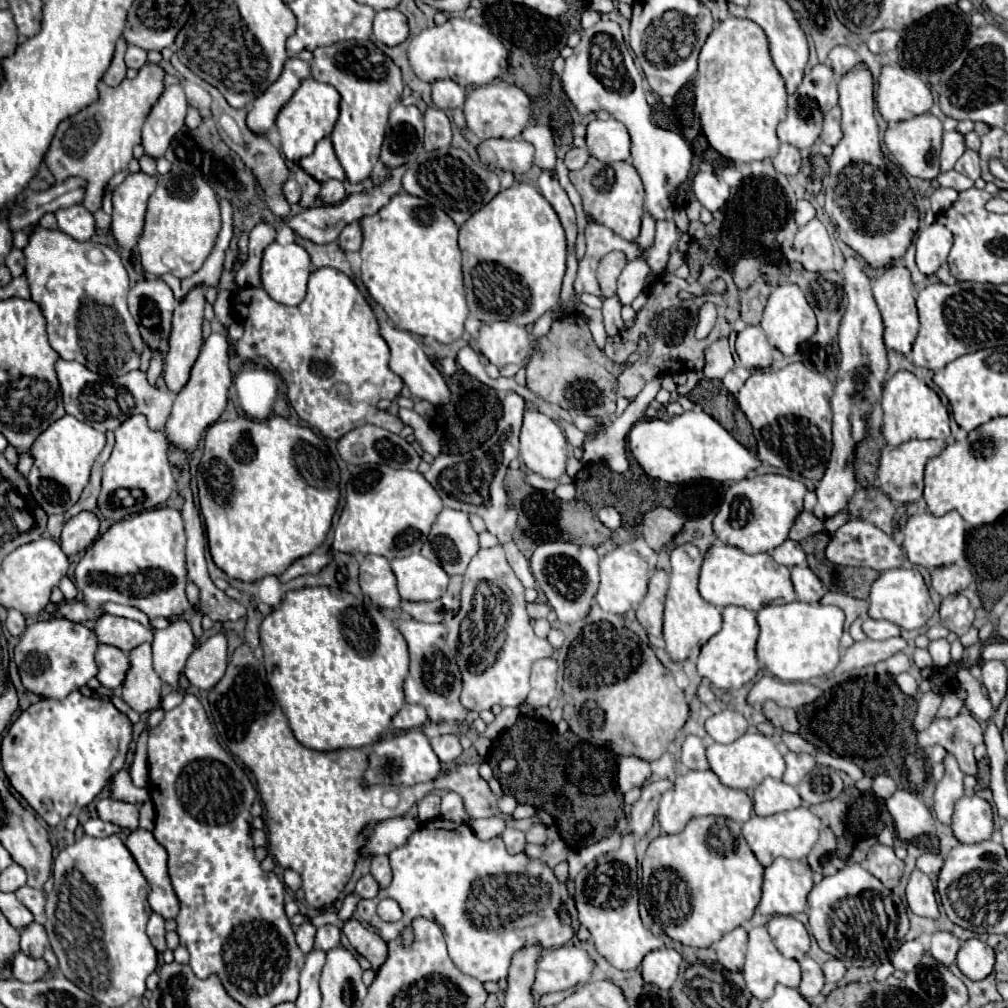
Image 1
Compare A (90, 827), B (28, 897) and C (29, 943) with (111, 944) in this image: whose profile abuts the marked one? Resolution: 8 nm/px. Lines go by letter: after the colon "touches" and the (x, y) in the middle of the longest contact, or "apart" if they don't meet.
A: touches (98, 836)
B: touches (44, 905)
C: touches (46, 933)

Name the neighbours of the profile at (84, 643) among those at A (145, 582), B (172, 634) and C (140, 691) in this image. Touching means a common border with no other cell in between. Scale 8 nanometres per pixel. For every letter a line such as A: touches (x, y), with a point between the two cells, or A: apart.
A: touches (70, 620)
B: apart
C: apart

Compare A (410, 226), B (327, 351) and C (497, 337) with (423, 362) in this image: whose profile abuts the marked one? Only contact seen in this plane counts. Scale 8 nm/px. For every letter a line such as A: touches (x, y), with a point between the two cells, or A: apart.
A: touches (392, 322)
B: touches (387, 346)
C: apart

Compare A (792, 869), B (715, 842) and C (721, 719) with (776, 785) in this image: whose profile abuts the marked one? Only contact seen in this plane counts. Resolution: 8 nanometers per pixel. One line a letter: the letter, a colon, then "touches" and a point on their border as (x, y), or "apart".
A: apart
B: apart
C: apart

